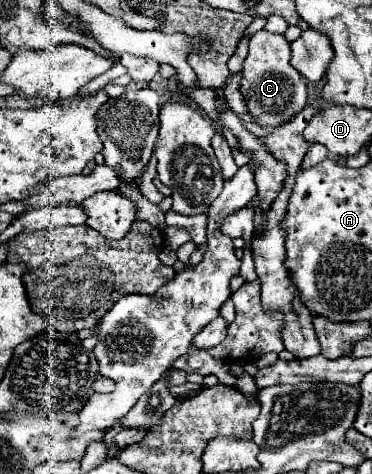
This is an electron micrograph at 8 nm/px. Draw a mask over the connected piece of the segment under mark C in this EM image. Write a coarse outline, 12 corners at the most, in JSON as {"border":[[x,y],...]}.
{"border":[[261,29],[243,61],[243,97],[263,127],[305,107],[307,81],[283,35]]}

